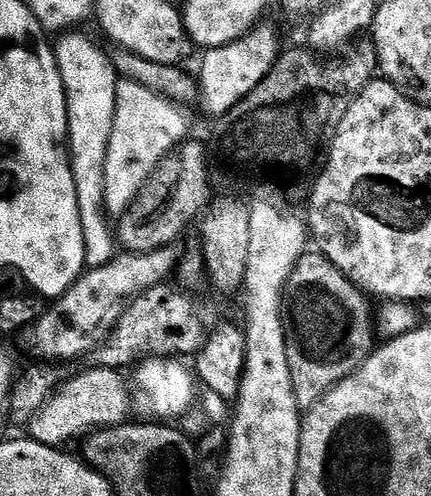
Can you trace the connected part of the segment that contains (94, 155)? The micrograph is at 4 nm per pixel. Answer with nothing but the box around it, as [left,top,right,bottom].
[54,33,118,225]

